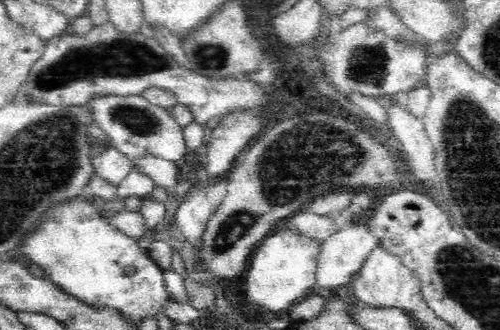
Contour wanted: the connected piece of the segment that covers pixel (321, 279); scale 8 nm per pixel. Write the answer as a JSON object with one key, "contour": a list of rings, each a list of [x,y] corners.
{"contour":[[[365,219],[347,222],[340,231],[321,242],[315,285],[320,289],[338,289],[342,285],[348,285],[352,279],[356,279],[360,267],[364,265],[364,259],[376,246],[378,246],[377,237],[369,231]]]}

